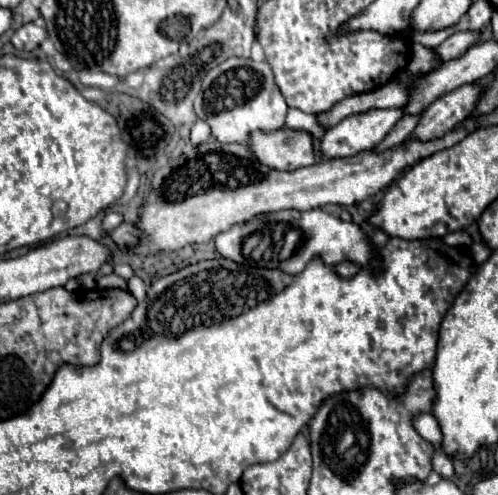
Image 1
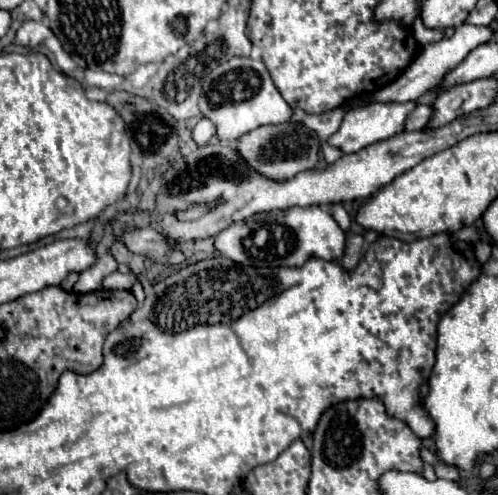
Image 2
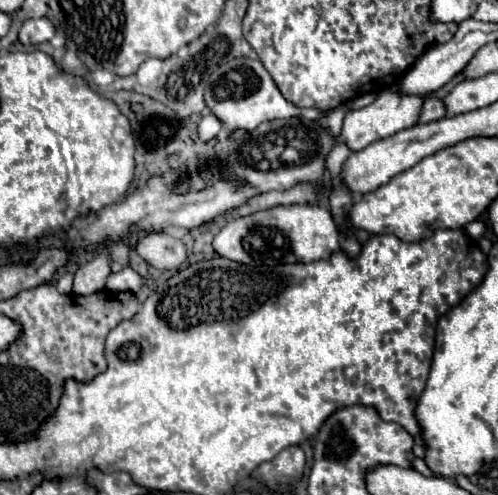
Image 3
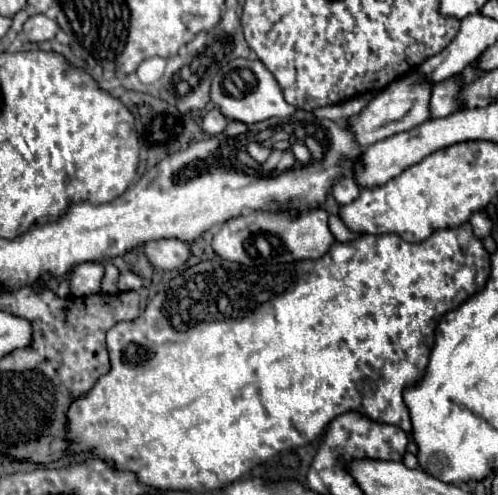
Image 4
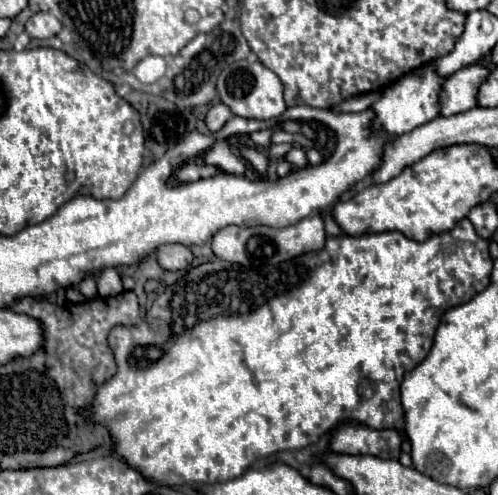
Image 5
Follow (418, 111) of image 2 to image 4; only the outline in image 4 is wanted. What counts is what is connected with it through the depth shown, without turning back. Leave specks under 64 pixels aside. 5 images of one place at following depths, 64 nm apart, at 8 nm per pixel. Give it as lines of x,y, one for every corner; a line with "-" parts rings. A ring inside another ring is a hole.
456,78
436,84
432,88
432,98
430,98
430,118
450,116
452,112
456,112
458,110
458,102
456,102
458,90
460,90
460,84
456,82

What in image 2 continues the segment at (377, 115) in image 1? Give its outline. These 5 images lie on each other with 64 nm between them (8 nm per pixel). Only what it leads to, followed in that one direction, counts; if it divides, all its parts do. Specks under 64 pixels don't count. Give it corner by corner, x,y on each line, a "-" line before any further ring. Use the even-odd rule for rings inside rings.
408,102
408,104
368,104
368,106
362,106
362,108
350,110
350,112
346,112
338,132
328,138
328,144
342,150
344,154
352,154
352,152
358,152
358,150
362,150
370,144
388,140
394,134
402,132
402,124
404,124
408,112
414,106
416,106
416,102

